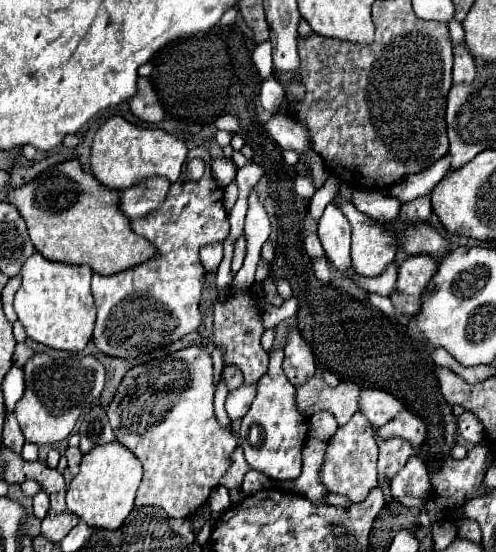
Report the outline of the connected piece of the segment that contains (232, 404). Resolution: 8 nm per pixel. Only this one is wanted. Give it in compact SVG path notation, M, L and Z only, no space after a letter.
M241 385L239 389L229 391L225 409L227 409L227 415L231 421L245 417L245 413L249 411L249 405L253 401L253 393L255 393L255 385Z

